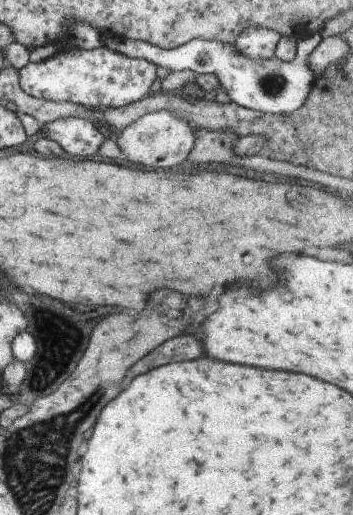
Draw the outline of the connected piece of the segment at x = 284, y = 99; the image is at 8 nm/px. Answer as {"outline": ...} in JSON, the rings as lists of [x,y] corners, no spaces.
{"outline":[[[319,32],[311,33],[308,37],[297,39],[295,58],[289,63],[271,58],[251,58],[235,49],[235,45],[221,43],[217,39],[191,39],[189,43],[171,50],[163,50],[141,41],[127,39],[104,39],[104,47],[121,53],[126,57],[144,58],[146,61],[162,68],[173,70],[193,71],[193,74],[213,74],[219,85],[219,90],[225,92],[232,103],[243,108],[256,110],[265,114],[287,114],[301,107],[311,85],[314,82],[313,73],[307,67],[307,57],[322,41]]]}

